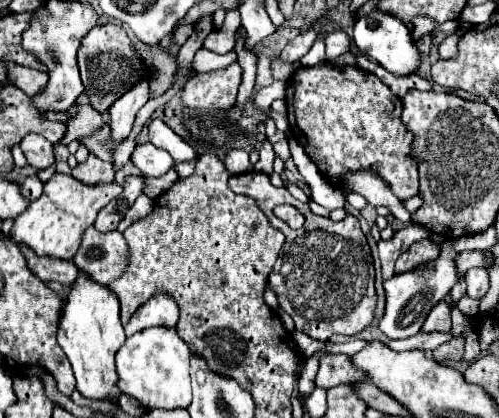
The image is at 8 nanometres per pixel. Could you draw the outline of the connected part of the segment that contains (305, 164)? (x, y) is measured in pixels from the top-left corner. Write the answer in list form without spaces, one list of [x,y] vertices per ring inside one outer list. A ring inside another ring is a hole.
[[[289,140],[289,146],[291,146],[291,156],[295,160],[295,166],[299,168],[299,172],[303,174],[305,182],[311,188],[312,199],[328,211],[344,208],[346,197],[317,170],[317,166],[311,162],[311,158],[303,150],[303,146],[297,140]]]

